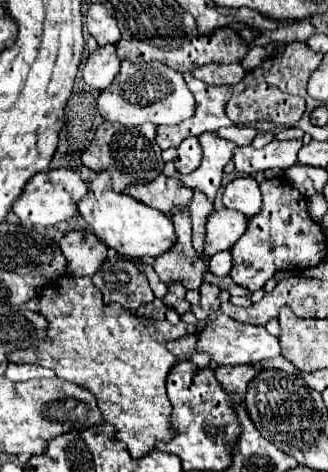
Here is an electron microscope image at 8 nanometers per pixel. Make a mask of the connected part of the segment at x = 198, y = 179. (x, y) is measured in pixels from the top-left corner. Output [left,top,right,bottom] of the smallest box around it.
[164,133,236,201]

